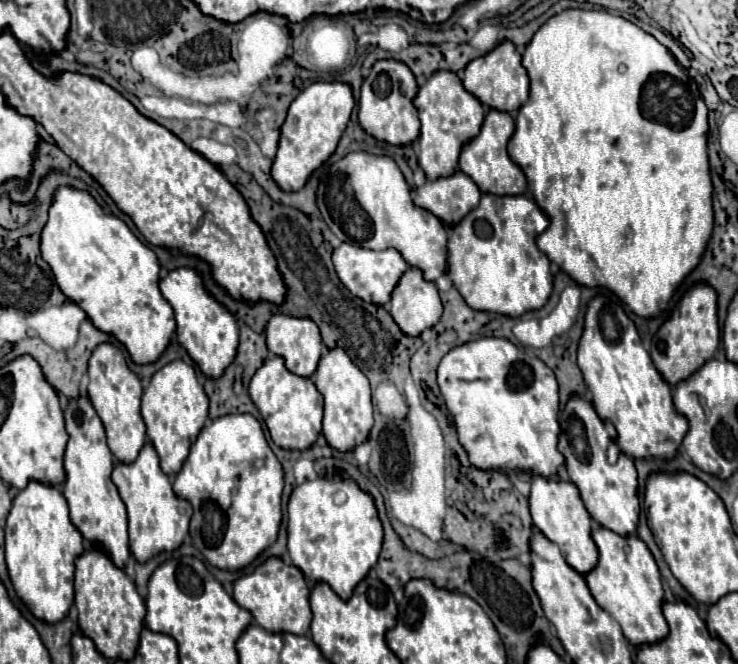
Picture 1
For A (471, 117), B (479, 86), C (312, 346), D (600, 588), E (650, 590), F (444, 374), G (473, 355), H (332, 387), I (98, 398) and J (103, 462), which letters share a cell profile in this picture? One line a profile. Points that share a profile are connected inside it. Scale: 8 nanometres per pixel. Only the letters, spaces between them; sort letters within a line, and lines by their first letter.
A
B
C
D E
F G
H
I
J

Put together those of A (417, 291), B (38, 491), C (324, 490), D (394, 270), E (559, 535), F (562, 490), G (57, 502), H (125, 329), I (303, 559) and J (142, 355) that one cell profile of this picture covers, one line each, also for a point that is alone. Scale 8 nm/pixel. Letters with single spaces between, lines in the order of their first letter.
A
B G
C I
D
E F
H J

